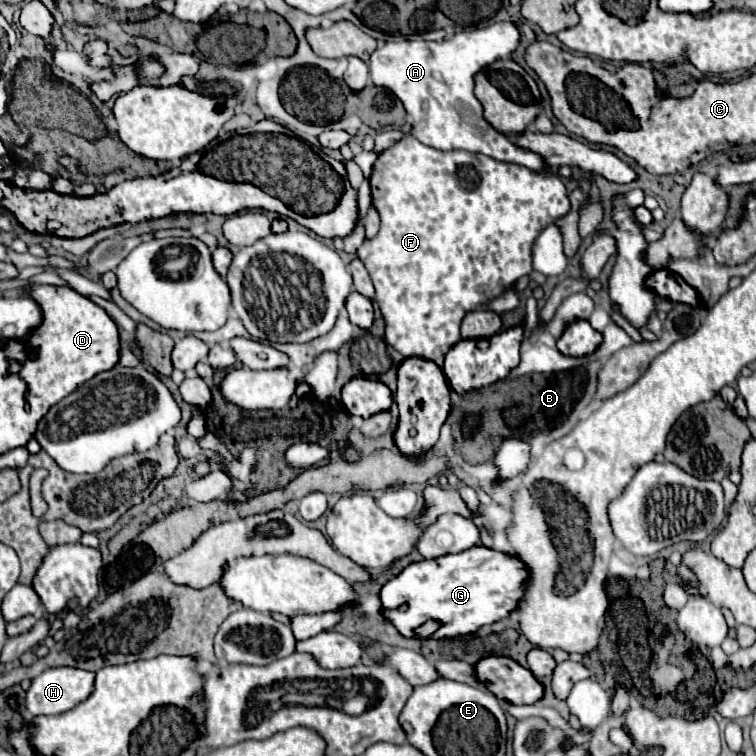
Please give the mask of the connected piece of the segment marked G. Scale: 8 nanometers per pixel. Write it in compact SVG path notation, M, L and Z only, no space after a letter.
M475 545L463 553L411 563L399 575L389 579L381 589L383 615L405 637L417 637L415 629L429 619L439 619L443 623L433 635L435 639L469 635L483 625L509 617L509 613L519 607L527 581L529 571L519 557Z

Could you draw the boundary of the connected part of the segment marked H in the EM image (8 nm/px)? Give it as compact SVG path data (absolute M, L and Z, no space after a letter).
M55 667L43 671L39 677L31 681L31 689L27 691L27 711L29 715L61 715L81 701L85 701L93 693L95 685L95 673L85 671L85 669L75 669L75 667Z

